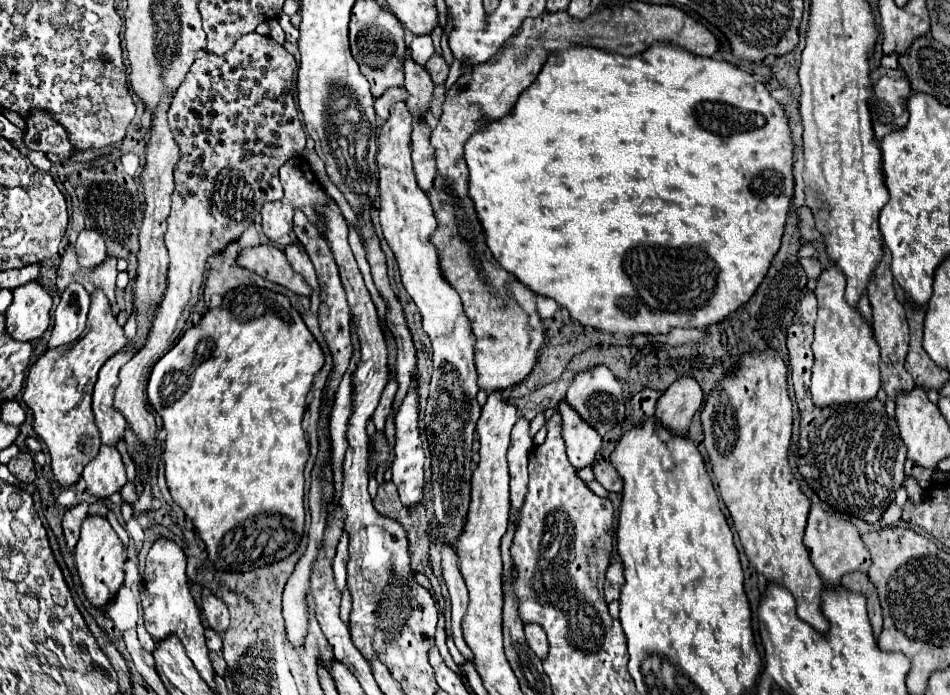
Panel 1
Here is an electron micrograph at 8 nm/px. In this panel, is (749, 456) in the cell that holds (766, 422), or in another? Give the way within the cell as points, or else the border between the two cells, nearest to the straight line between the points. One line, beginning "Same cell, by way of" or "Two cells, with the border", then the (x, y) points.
Same cell, by way of (757, 440)

